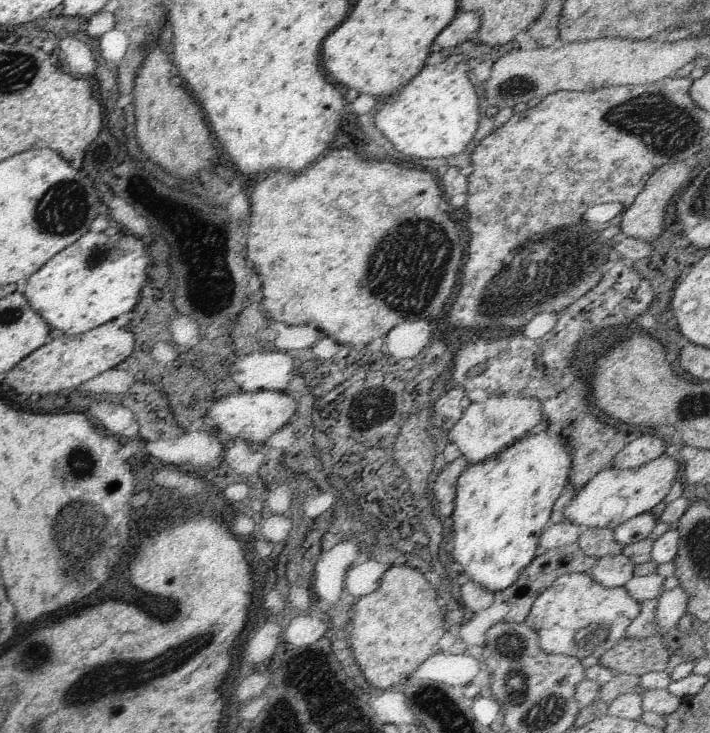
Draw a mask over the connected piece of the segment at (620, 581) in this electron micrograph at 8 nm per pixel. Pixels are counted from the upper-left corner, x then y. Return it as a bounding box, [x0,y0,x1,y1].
[589,553,635,588]

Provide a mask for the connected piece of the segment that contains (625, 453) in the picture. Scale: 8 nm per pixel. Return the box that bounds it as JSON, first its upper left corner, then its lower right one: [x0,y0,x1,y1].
[612,434,664,470]

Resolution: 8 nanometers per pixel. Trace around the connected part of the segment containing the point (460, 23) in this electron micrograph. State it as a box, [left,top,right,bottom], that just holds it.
[432,11,480,52]

